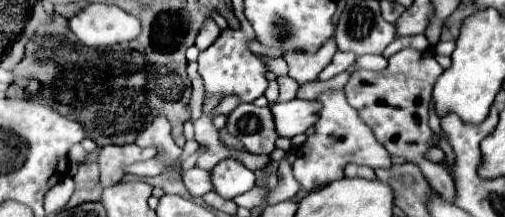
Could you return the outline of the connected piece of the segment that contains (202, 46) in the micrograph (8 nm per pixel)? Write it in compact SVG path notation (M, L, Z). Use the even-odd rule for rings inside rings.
M209 18L209 20L205 20L203 28L199 30L199 36L197 36L197 40L195 40L195 46L203 52L203 50L207 50L207 48L215 42L215 38L219 38L219 34L221 34L221 30L217 28L215 20Z

